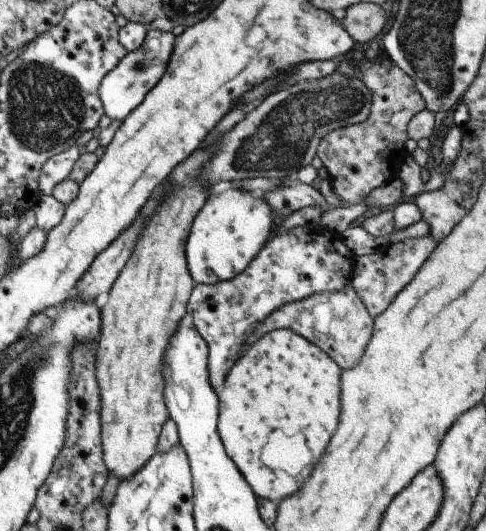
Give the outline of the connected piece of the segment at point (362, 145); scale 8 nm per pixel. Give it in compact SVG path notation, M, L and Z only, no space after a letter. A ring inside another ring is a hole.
M351 60L338 63L334 71L337 71L339 75L359 79L371 95L370 111L363 121L353 125L337 127L333 131L326 132L316 147L316 155L327 171L331 189L342 203L340 207L347 207L351 203L363 201L371 190L390 182L397 176L399 166L406 154L406 148L403 144L407 140L407 122L416 113L425 110L425 103L421 95L417 93L417 88L411 77L396 65L389 65L389 63L381 65L381 63L372 63L365 60L361 62Z

